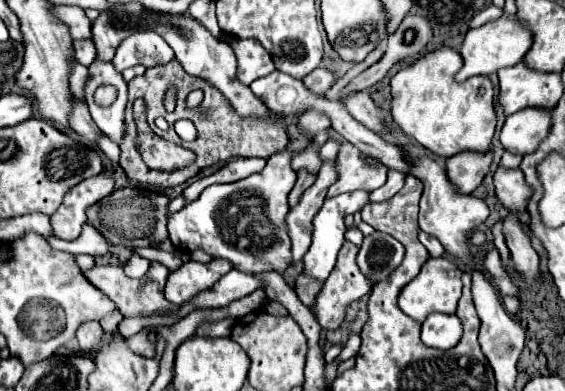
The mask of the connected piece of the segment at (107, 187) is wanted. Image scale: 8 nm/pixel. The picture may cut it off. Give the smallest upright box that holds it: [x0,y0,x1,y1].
[51,175,115,239]

